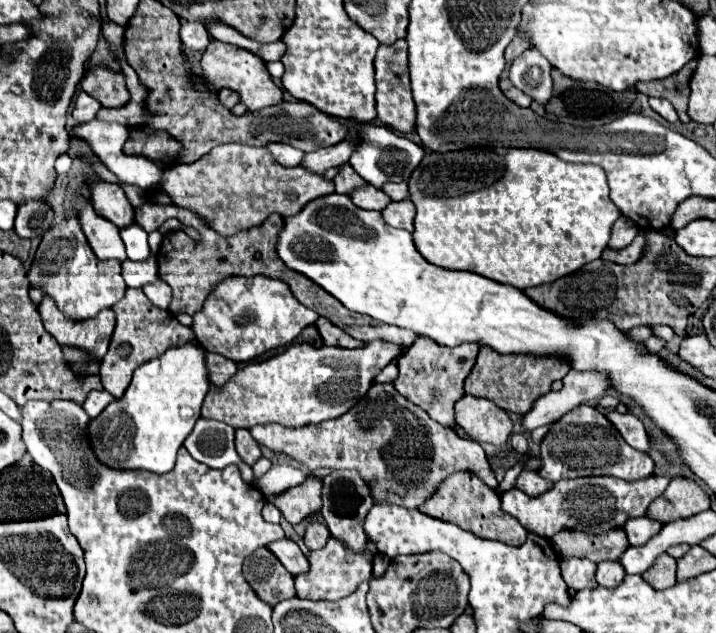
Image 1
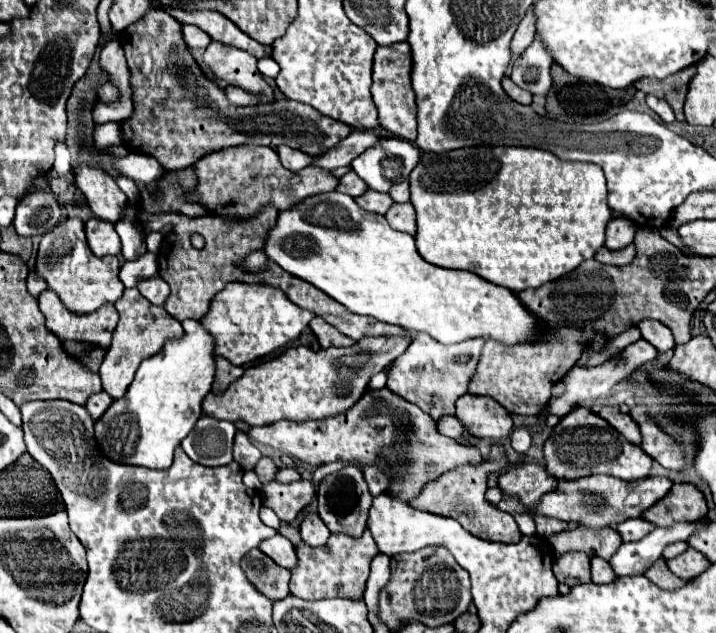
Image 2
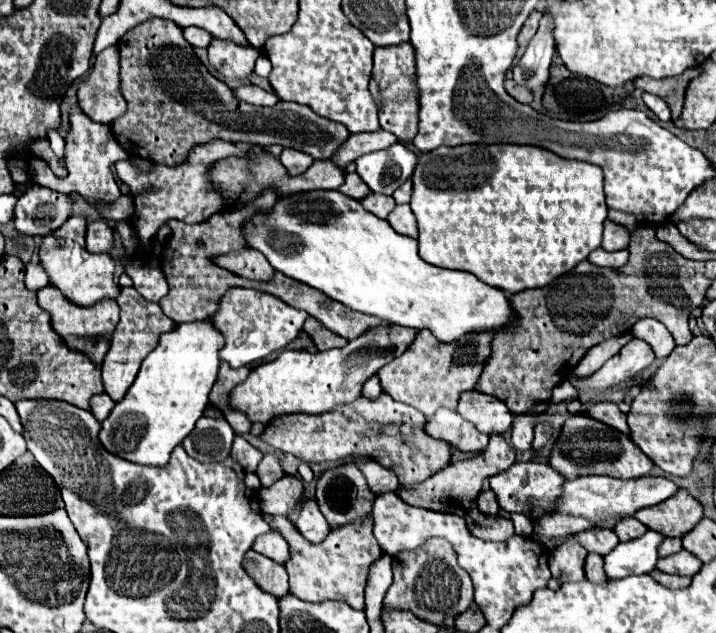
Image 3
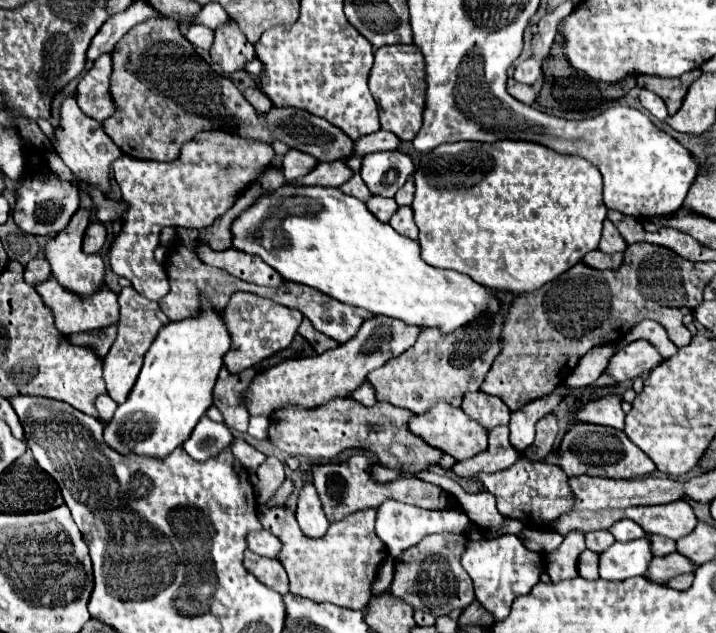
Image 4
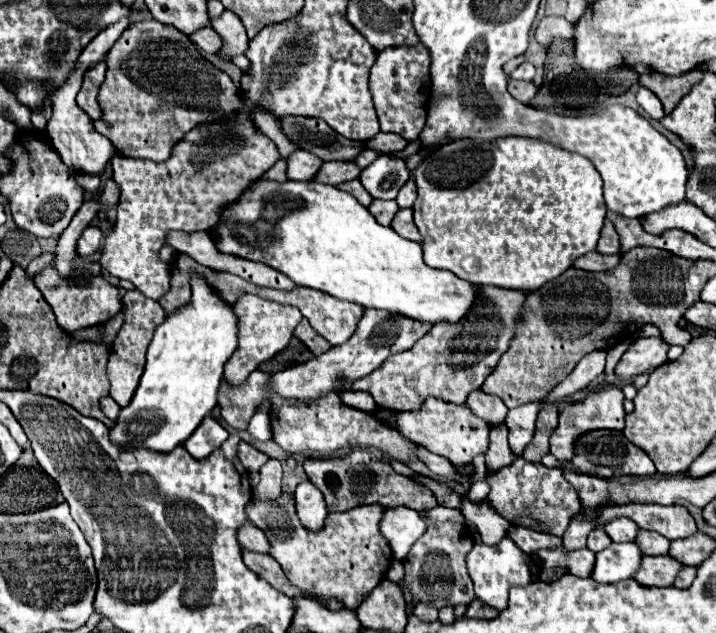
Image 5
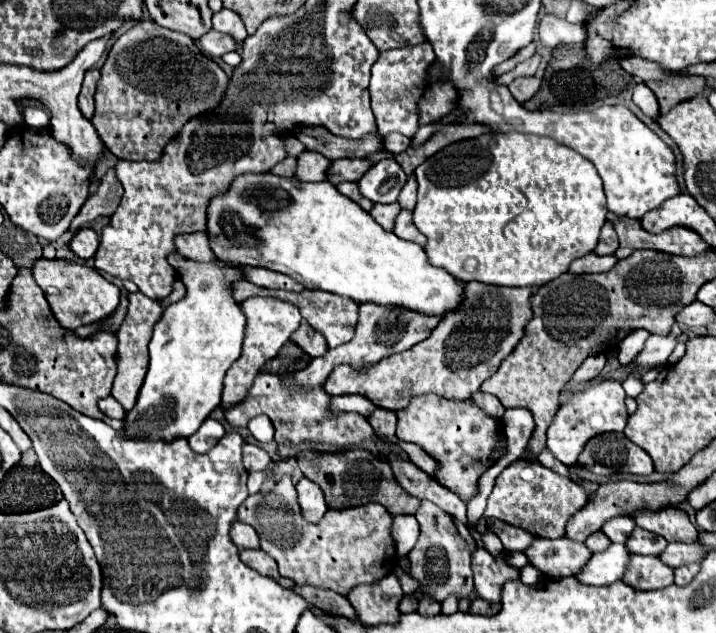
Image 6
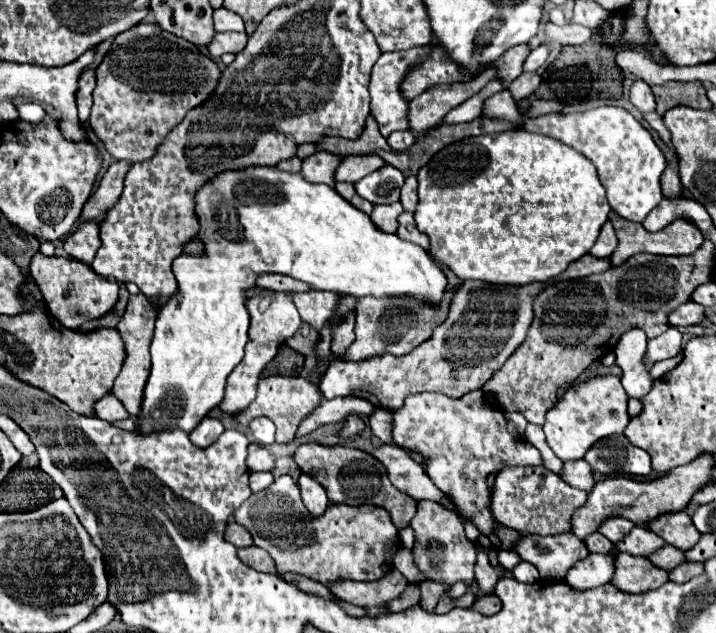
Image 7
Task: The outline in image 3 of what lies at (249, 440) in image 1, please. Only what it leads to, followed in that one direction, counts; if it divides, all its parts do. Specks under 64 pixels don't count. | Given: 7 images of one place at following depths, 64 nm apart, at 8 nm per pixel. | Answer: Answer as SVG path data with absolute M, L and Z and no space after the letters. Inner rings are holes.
M236 436L234 438L234 444L232 444L232 452L230 456L240 462L240 466L248 472L256 472L256 466L258 462L262 460L262 452L256 450L252 444L248 444L242 436Z

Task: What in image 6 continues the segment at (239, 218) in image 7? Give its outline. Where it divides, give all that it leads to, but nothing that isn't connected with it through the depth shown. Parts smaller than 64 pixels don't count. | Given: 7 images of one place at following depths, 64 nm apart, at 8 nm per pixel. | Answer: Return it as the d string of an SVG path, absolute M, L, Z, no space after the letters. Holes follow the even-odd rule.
M270 172L238 176L226 194L214 196L208 204L206 232L216 262L194 262L180 254L170 254L168 262L186 286L186 296L164 308L162 318L154 326L150 340L150 366L142 384L136 406L126 414L126 436L134 440L166 440L176 436L192 436L204 418L220 406L222 380L226 370L238 360L244 342L246 316L232 296L232 284L244 280L244 266L256 266L282 272L306 288L322 288L346 296L354 302L376 302L404 306L428 316L442 316L452 312L462 300L462 286L446 270L428 262L422 246L400 240L394 232L386 232L374 218L360 210L356 202L348 200L330 182L300 182L296 178L282 178Z

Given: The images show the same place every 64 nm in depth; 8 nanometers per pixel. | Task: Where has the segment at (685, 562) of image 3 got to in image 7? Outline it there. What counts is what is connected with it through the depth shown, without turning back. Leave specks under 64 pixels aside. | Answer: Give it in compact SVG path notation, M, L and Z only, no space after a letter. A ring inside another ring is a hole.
M618 552L616 556L616 576L612 576L610 584L620 588L622 592L646 592L668 582L668 572L650 564L650 560L642 556L632 556L626 552Z

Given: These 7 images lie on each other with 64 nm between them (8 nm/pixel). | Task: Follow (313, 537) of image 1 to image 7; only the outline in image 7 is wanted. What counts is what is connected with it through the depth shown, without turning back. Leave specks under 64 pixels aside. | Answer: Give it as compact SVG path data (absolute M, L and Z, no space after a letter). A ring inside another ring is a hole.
M304 472L298 478L298 484L300 484L302 500L304 500L304 506L308 508L308 512L314 516L320 516L328 508L328 496L324 492L324 486L318 484L310 474L304 474Z

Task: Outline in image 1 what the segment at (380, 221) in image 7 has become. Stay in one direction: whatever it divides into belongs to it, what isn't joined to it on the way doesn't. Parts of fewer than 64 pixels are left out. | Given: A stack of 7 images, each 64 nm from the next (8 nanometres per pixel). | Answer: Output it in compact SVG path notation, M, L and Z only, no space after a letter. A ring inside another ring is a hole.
M370 184L360 188L360 190L354 190L350 194L350 198L354 200L354 204L358 208L364 208L364 210L376 210L376 212L382 212L384 206L388 206L392 200L390 196L386 196L382 190L376 190L372 188Z

